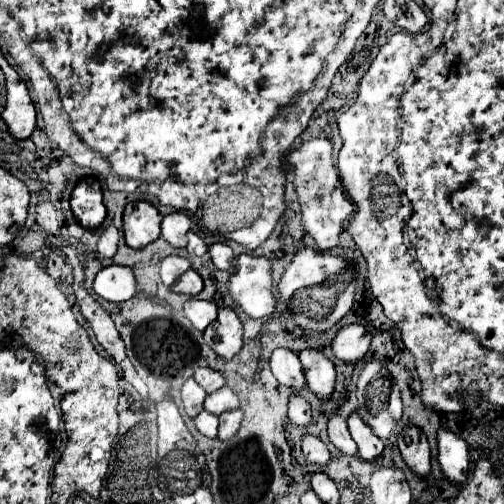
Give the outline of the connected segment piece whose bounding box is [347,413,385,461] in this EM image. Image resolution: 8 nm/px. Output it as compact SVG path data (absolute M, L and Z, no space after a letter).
M353 413L349 419L349 433L353 437L353 441L359 447L359 459L363 461L377 461L383 453L383 441L379 441L379 437L375 437L371 433L371 429L367 429L367 425L363 425L363 421L359 421L357 413Z

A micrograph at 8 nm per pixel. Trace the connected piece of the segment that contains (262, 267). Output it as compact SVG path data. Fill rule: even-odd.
M239 255L235 273L229 281L229 293L237 307L251 319L267 317L275 311L271 293L271 261L267 257Z

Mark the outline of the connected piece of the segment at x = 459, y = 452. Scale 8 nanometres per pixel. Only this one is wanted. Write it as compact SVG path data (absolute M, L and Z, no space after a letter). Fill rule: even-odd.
M445 427L437 433L439 439L439 465L443 469L443 475L449 483L459 485L467 481L469 473L469 455L467 455L467 443L457 437L455 433L447 431Z

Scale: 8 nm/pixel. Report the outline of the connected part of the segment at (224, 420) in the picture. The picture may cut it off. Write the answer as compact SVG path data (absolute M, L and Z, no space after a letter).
M235 409L233 413L223 413L219 417L219 437L229 439L231 435L235 435L239 431L239 423L241 423L241 409Z

